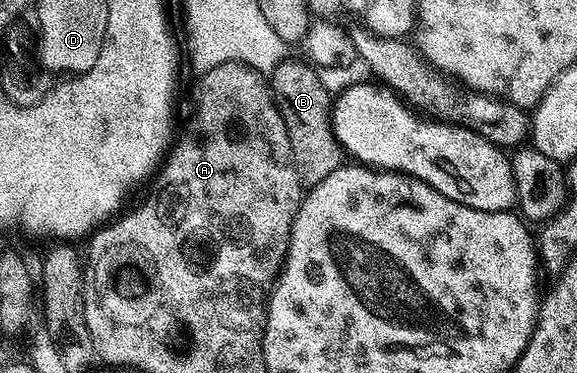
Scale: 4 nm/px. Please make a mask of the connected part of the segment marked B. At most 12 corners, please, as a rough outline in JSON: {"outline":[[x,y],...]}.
{"outline":[[287,56],[269,85],[312,186],[340,167],[332,95],[308,61]]}

